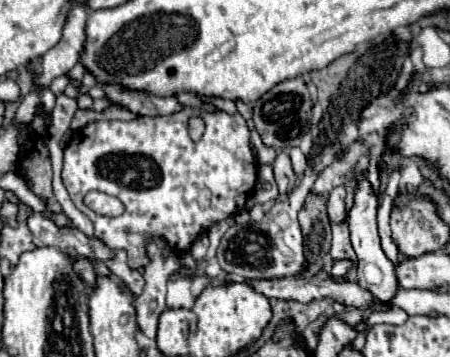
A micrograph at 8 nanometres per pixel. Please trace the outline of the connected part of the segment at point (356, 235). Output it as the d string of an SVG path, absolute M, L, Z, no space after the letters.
M363 173L357 175L357 181L359 181L359 189L355 193L355 207L349 211L347 225L349 225L349 231L351 231L353 249L357 253L359 287L367 289L379 303L391 307L391 297L395 297L395 293L399 291L395 265L391 263L391 259L381 249L381 239L379 239L379 233L377 233L377 199L371 191L371 185L369 185L369 181Z

